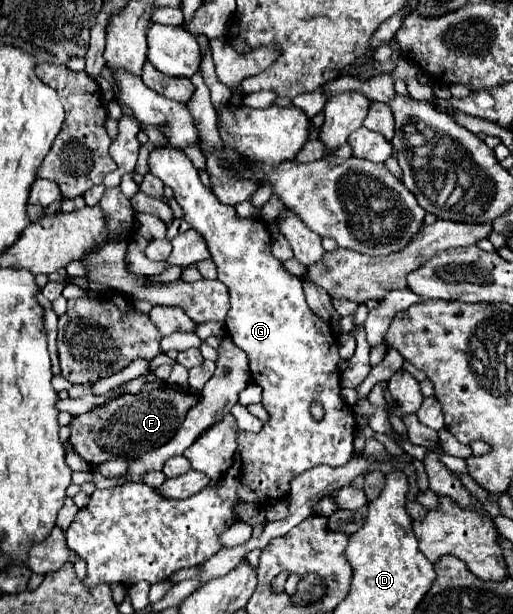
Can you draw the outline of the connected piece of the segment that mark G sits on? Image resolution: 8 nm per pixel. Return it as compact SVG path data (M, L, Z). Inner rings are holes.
M149 147L149 169L173 189L177 203L185 211L185 221L195 231L199 231L209 245L211 259L217 265L217 279L227 285L231 297L231 309L225 317L227 333L235 341L235 345L249 355L251 375L255 383L263 387L261 405L269 413L269 421L263 423L263 429L259 433L239 431L237 451L233 453L233 465L229 467L229 471L223 475L223 479L219 479L215 487L207 485L189 499L163 499L153 491L153 487L145 483L123 483L113 489L97 489L91 495L89 505L79 509L75 521L65 533L67 547L87 563L87 587L95 587L101 583L135 585L139 581L147 581L153 585L163 581L165 575L171 575L179 569L201 565L223 547L219 537L223 531L237 523L235 507L239 507L241 503L263 507L269 501L287 497L291 479L311 467L345 465L353 455L353 439L357 431L355 413L339 395L341 375L337 371L337 339L329 331L329 325L319 321L319 317L309 309L303 295L301 279L287 273L281 261L271 255L271 235L265 223L255 219L239 219L231 205L219 203L213 191L201 183L197 169L187 159L187 155L183 155L181 149ZM313 401L319 401L323 405L323 421L315 421L311 417L309 405Z

